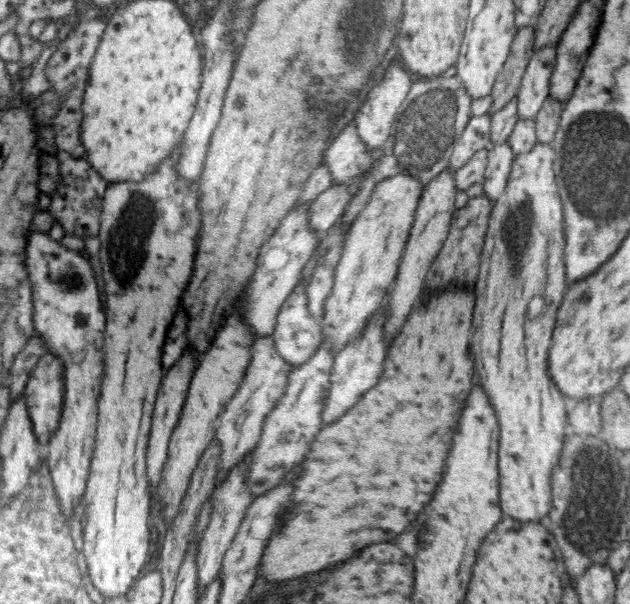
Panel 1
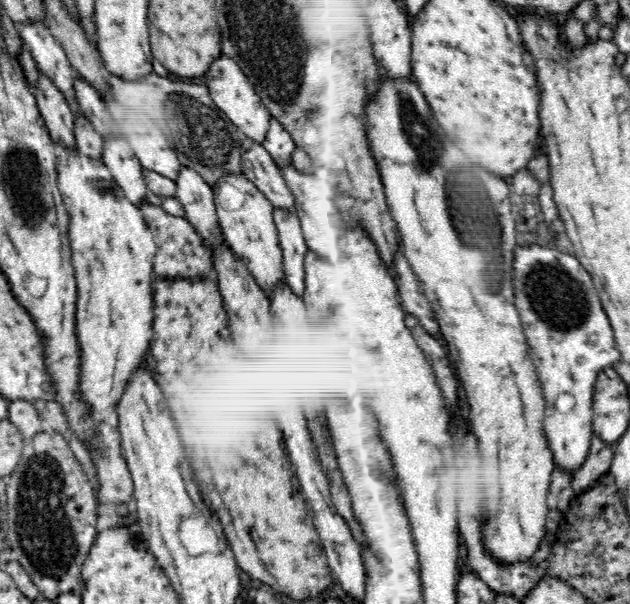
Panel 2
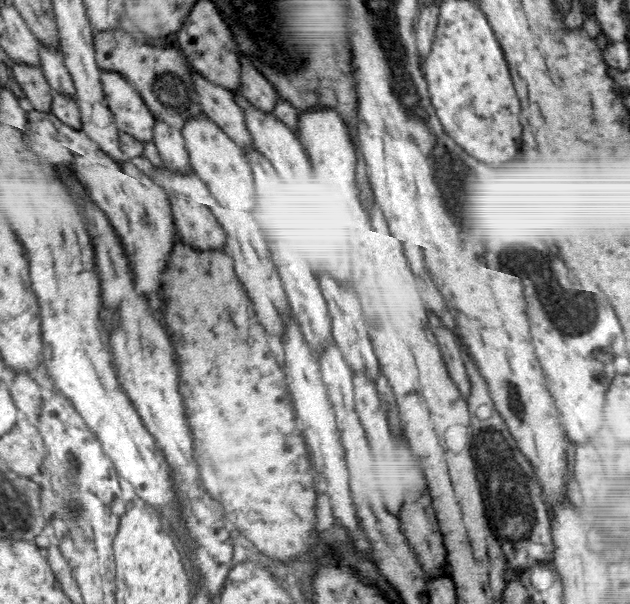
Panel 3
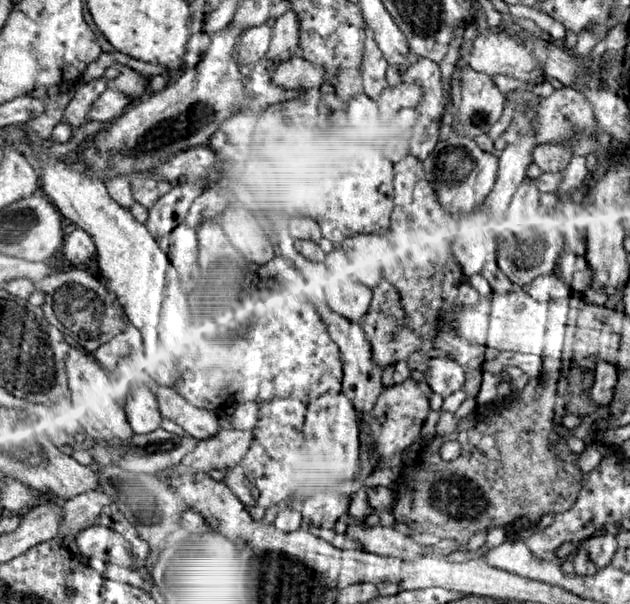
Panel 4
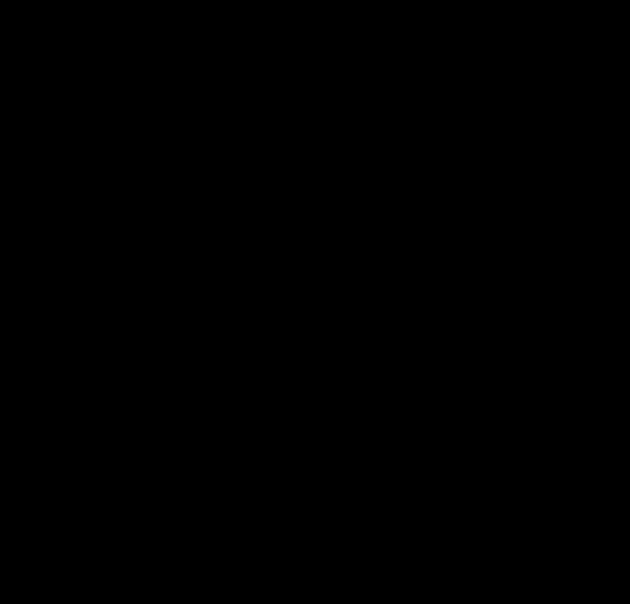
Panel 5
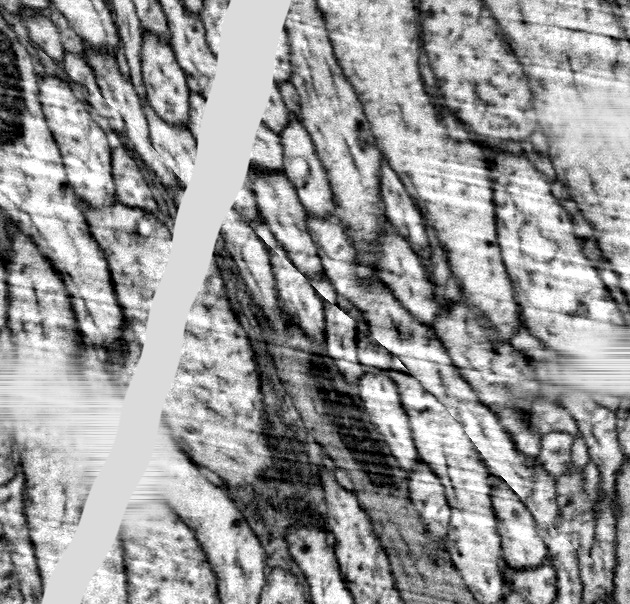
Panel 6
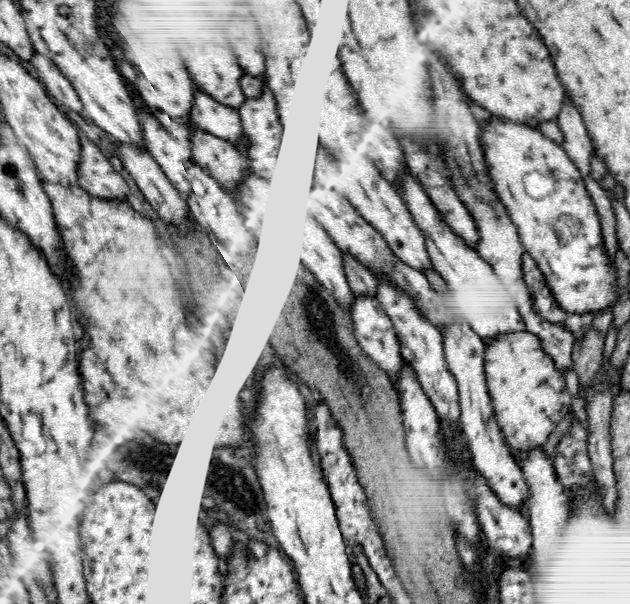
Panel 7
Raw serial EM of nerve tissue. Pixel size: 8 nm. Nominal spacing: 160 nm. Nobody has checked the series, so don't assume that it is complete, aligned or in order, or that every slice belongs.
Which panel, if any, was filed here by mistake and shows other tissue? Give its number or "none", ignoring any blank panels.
4

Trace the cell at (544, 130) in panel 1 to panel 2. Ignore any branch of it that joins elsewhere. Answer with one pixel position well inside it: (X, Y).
(54, 106)

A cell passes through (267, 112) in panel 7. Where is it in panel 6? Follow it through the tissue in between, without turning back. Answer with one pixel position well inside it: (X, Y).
(305, 168)

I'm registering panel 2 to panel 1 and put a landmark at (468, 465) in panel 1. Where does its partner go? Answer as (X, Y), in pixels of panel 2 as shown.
(169, 487)

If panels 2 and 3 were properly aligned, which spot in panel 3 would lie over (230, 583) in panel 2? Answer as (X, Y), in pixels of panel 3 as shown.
(228, 562)

